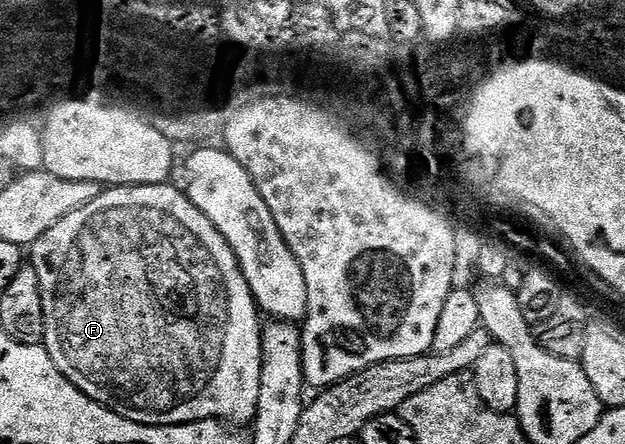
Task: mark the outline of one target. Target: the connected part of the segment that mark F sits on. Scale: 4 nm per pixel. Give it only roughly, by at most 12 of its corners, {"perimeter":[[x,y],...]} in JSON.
{"perimeter":[[172,182],[30,245],[46,347],[123,420],[251,425],[261,313]]}

